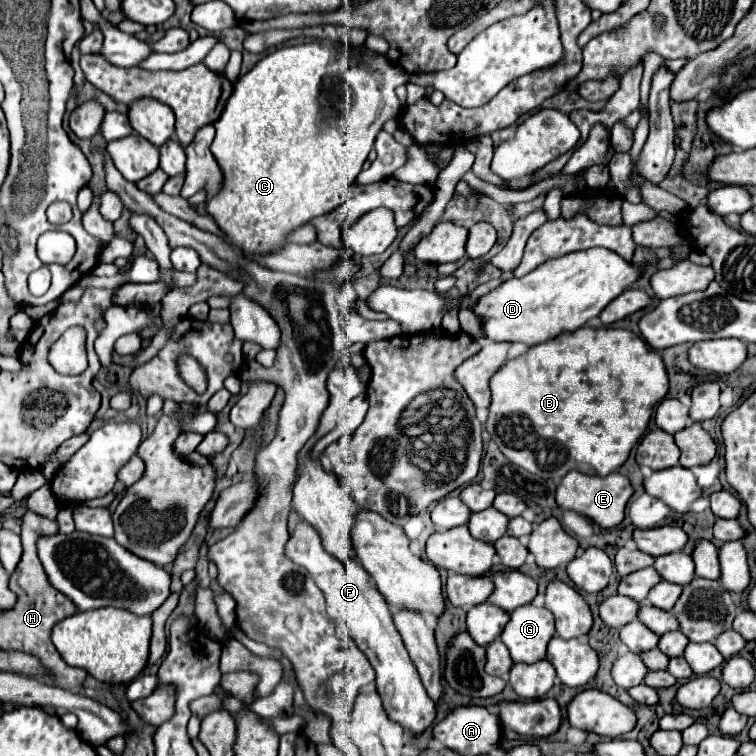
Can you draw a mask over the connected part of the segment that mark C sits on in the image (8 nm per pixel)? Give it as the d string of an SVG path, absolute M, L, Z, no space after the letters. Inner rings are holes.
M313 40L305 42L305 44L289 46L289 48L279 48L271 54L267 54L265 58L261 58L245 76L241 76L237 80L235 90L233 90L231 98L227 100L227 106L225 106L221 118L213 124L217 128L217 136L211 144L211 150L213 150L213 156L217 158L219 166L223 168L225 180L223 180L221 192L207 202L209 216L213 216L215 222L221 224L219 228L227 234L227 238L233 244L239 244L245 252L265 254L265 252L277 250L285 242L285 236L291 230L295 230L301 224L307 224L315 216L321 216L321 214L327 214L331 210L335 210L339 204L343 204L343 194L355 182L357 174L361 172L361 166L367 160L367 154L371 152L371 148L375 144L375 138L381 132L381 126L389 118L395 118L399 114L399 100L397 100L395 88L401 86L401 84L407 84L407 82L409 82L409 74L403 68L397 68L385 54L377 54L373 50L363 52L363 50L349 48L345 44L331 44L331 42ZM341 62L347 66L345 72L341 72Z

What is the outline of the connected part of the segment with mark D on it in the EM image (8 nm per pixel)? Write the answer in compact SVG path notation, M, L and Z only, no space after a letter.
M587 248L547 260L523 278L509 278L481 296L469 310L483 320L483 340L523 342L535 346L565 330L577 330L627 290L639 276L639 268L625 262L613 250Z

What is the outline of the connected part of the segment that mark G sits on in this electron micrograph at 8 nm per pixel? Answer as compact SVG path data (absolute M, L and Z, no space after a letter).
M523 604L509 614L509 622L503 628L501 640L509 648L515 662L533 664L545 658L547 642L555 634L553 614L547 608L535 608L533 604Z

